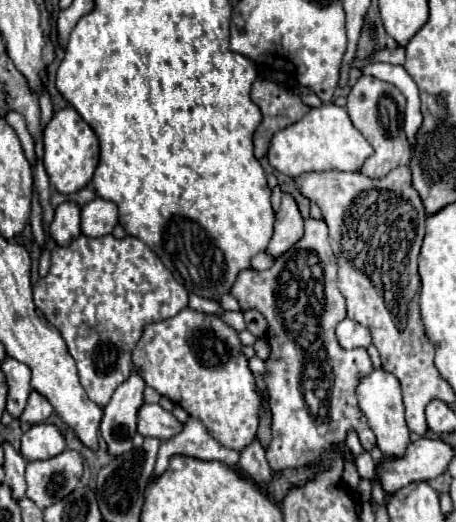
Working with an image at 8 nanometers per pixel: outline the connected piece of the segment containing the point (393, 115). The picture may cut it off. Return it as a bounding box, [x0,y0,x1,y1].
[348,75,410,179]

